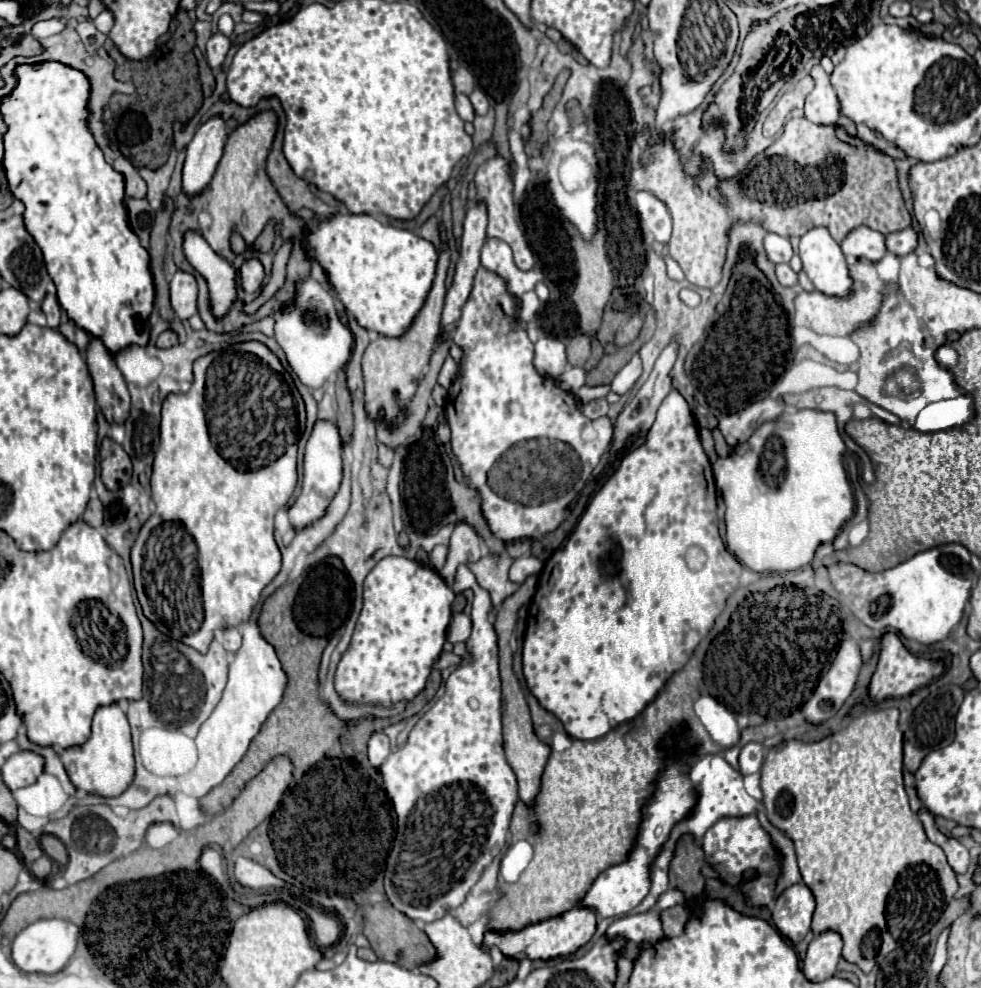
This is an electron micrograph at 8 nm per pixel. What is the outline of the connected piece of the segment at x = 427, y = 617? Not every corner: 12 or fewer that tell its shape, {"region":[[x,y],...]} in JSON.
{"region":[[381,559],[335,675],[385,707],[425,687],[453,589]]}

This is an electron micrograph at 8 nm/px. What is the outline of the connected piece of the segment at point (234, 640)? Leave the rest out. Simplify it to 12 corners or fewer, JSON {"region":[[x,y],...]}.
{"region":[[237,627],[223,631],[223,647],[235,653],[241,647],[241,633]]}

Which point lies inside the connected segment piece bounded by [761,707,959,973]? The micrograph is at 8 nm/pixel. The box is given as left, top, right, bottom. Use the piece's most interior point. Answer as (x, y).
(878, 881)

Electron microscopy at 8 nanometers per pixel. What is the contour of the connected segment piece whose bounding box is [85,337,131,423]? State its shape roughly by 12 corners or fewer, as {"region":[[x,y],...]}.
{"region":[[101,339],[85,359],[109,423],[129,415],[127,383]]}

